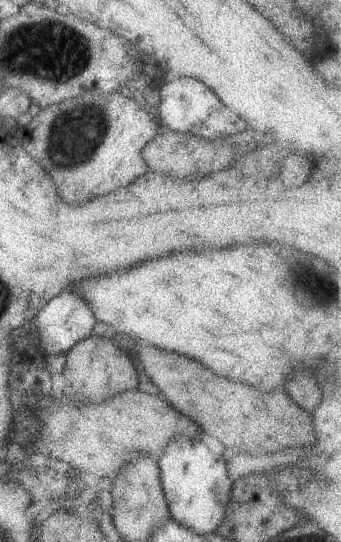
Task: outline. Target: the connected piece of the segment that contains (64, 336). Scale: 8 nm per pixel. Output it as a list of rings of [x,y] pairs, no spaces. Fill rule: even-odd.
[[[72,289],[63,290],[61,294],[51,297],[32,320],[31,328],[35,328],[35,334],[39,336],[39,346],[47,355],[66,353],[73,344],[85,340],[96,323],[85,298],[81,298],[81,294]]]

